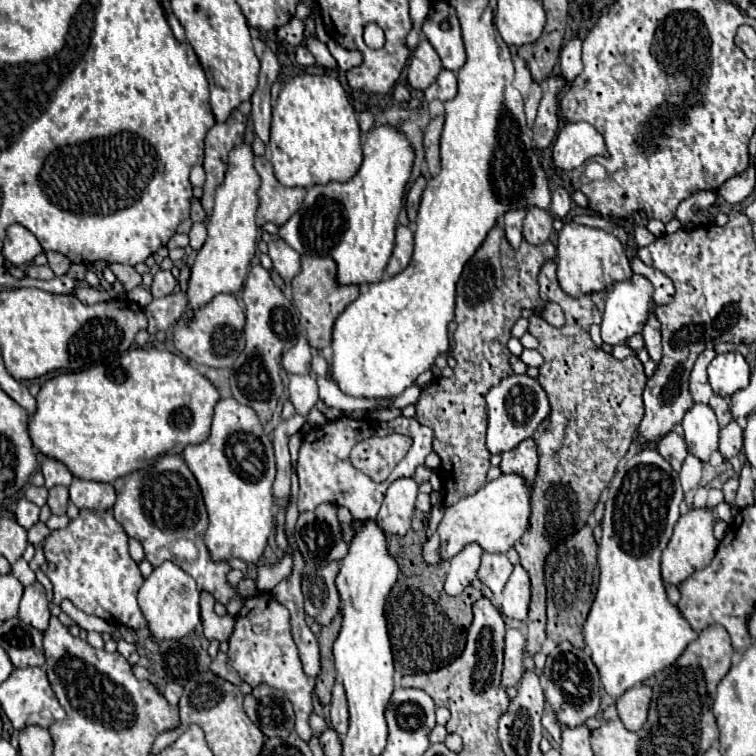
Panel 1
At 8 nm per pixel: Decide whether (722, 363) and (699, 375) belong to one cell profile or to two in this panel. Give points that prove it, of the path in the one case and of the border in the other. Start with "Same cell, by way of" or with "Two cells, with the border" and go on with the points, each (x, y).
Two cells, with the border (708, 382), (709, 364), (713, 361), (713, 358), (715, 358), (715, 356), (717, 356), (718, 353)

